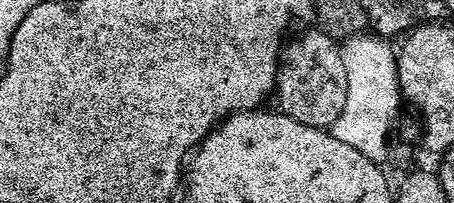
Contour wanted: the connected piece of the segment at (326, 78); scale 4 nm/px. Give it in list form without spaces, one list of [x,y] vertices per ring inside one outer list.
[[[318,28],[288,41],[279,52],[279,67],[275,73],[274,97],[279,97],[278,109],[301,124],[327,130],[342,112],[346,100],[346,74],[340,43]]]

